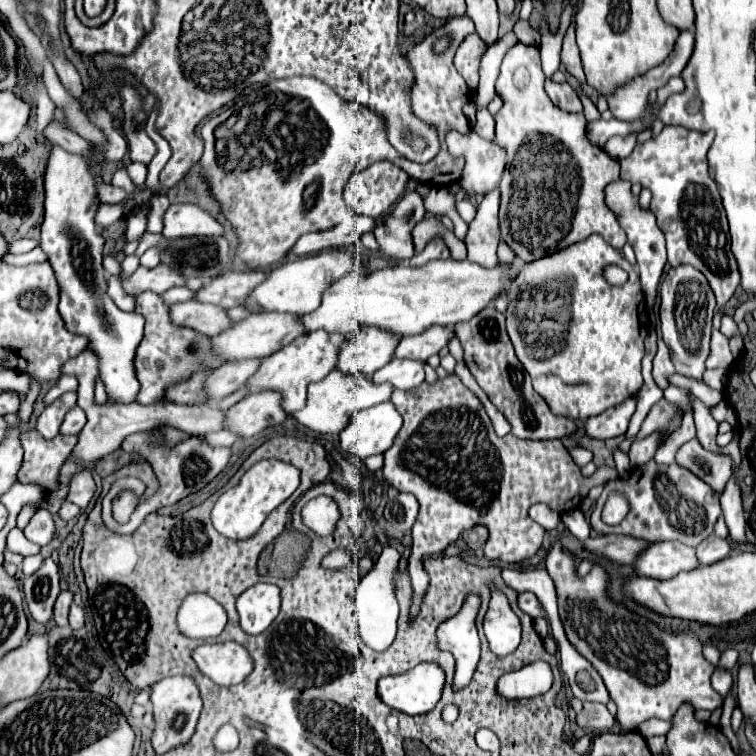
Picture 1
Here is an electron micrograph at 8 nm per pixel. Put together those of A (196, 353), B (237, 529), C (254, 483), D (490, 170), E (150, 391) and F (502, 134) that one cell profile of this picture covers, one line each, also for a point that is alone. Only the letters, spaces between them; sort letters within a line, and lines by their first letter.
A E
B C
D
F

